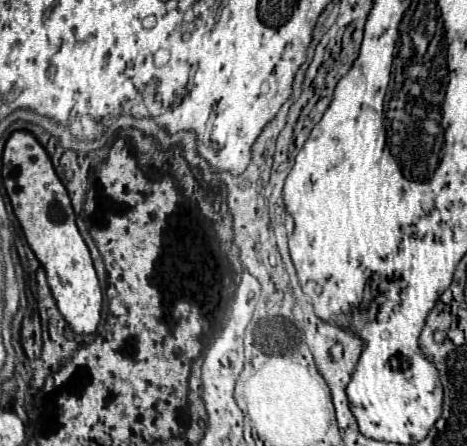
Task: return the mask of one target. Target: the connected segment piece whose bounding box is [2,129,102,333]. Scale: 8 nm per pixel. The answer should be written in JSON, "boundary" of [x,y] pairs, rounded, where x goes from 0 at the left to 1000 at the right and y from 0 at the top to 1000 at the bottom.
{"boundary":[[[30,294],[13,316],[4,348],[9,424],[21,442],[26,469],[51,513],[56,540],[81,585],[90,590],[103,643],[137,715],[163,747],[201,747],[214,720],[218,652],[188,567],[188,554],[167,522],[158,473],[141,419],[124,401],[99,334],[64,294]]]}

